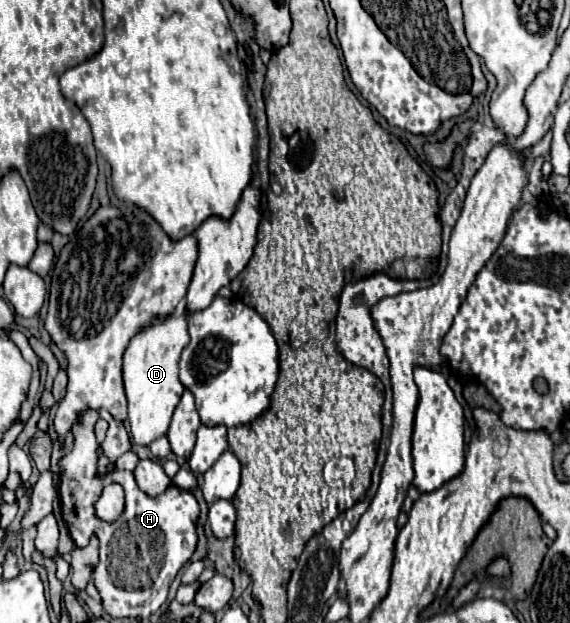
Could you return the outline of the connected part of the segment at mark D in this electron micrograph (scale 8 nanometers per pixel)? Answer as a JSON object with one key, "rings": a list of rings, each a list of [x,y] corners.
{"rings":[[[185,310],[183,314],[169,314],[165,318],[153,318],[149,326],[145,326],[141,332],[137,332],[133,336],[133,340],[129,342],[125,356],[123,356],[123,382],[125,382],[125,394],[127,394],[127,402],[129,402],[129,424],[131,424],[131,440],[135,444],[151,444],[155,438],[163,436],[169,428],[171,416],[175,406],[181,400],[183,394],[183,384],[177,376],[179,372],[179,356],[185,348],[185,344],[189,344],[189,332],[187,332],[187,316],[189,312]]]}

